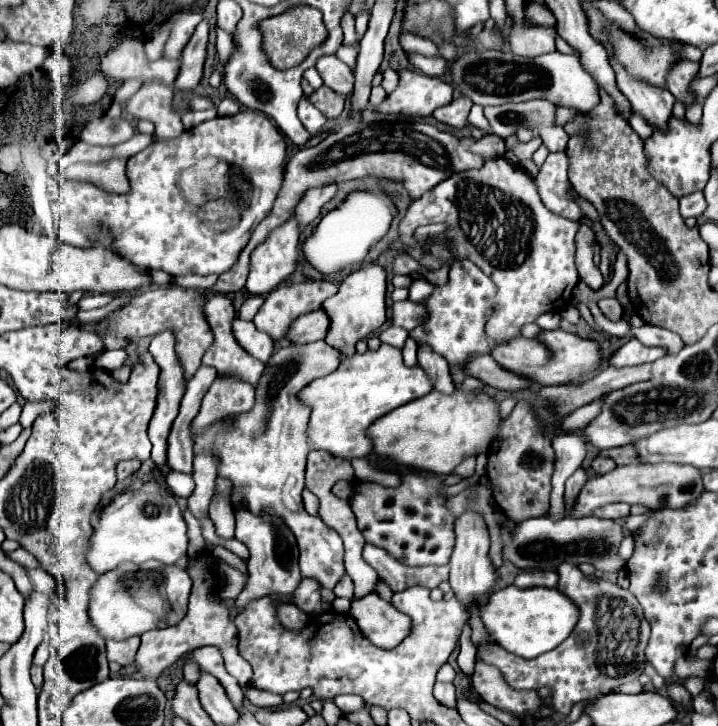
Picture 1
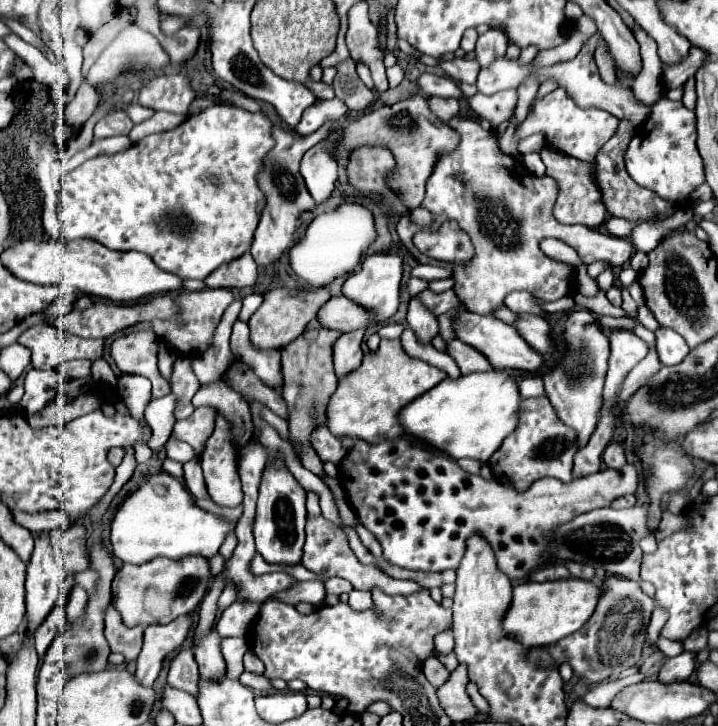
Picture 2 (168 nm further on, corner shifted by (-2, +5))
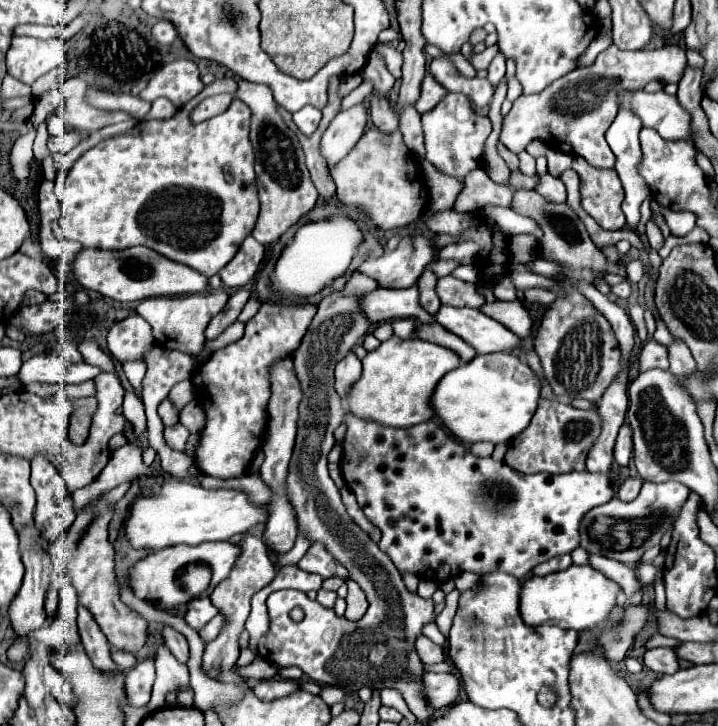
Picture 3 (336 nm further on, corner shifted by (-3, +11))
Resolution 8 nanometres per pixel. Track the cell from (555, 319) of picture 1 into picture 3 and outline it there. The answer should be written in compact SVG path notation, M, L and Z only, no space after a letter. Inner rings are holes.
M503 275L503 277L499 277L499 279L495 281L493 293L495 293L495 297L501 299L501 301L513 301L513 299L517 299L517 295L515 295L517 289L515 289L515 285L511 283L511 279L509 279L507 275Z

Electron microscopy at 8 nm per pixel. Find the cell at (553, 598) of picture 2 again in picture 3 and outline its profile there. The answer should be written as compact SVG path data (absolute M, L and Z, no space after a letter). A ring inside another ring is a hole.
M571 565L565 571L549 573L545 577L529 577L521 587L519 611L521 619L529 627L555 625L561 629L595 629L615 607L619 585L595 571L591 565Z

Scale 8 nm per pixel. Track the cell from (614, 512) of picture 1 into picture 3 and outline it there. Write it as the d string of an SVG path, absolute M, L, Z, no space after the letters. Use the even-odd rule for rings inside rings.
M625 479L625 481L621 483L621 487L619 487L617 497L619 497L621 501L631 501L631 499L635 499L635 497L639 495L641 485L643 485L641 479Z

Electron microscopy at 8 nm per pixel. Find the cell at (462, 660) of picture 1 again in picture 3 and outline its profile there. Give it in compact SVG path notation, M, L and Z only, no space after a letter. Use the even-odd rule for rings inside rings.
M427 671L423 679L425 679L425 697L433 709L447 709L459 701L461 685L455 675Z

